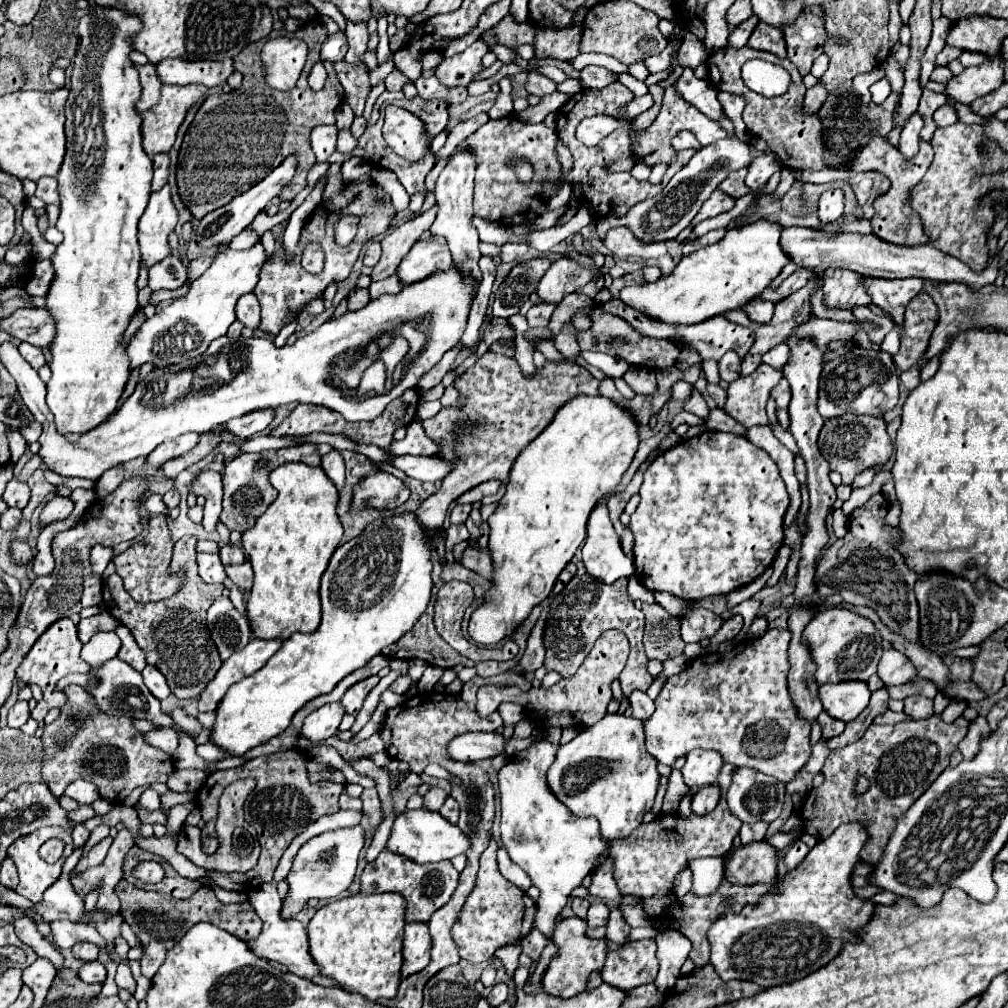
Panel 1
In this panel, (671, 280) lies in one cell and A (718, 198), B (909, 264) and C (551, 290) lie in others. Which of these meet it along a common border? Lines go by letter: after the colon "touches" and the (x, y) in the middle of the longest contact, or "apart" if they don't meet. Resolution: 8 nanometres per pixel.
A: apart
B: touches (780, 246)
C: apart

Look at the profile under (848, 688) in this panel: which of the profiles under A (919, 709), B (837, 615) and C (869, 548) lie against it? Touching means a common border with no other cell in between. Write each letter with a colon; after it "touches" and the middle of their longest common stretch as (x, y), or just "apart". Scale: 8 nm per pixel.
A: apart
B: touches (843, 681)
C: apart

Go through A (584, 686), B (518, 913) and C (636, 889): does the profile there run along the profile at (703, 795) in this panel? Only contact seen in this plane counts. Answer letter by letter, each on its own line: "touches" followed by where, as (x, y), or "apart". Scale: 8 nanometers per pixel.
A: apart
B: apart
C: touches (709, 812)

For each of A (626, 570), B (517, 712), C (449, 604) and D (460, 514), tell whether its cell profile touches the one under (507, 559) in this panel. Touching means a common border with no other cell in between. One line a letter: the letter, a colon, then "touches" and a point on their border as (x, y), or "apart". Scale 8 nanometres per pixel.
A: touches (587, 522)
B: apart
C: touches (492, 646)
D: apart

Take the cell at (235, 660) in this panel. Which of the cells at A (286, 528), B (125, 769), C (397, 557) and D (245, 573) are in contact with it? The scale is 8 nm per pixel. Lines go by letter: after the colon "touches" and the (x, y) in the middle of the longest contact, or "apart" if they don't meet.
A: touches (267, 639)
B: apart
C: touches (249, 674)
D: apart

